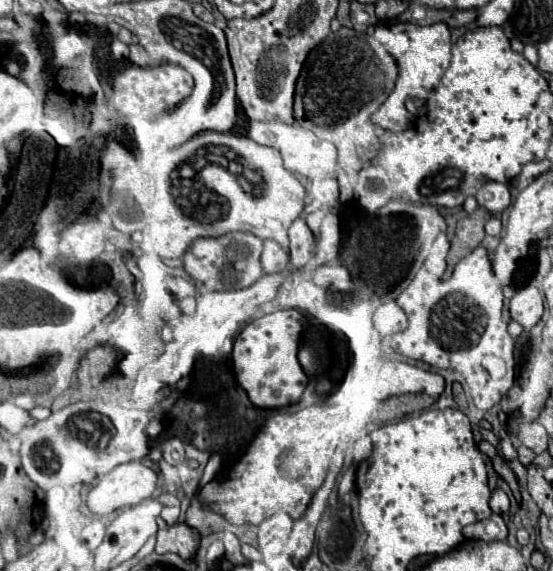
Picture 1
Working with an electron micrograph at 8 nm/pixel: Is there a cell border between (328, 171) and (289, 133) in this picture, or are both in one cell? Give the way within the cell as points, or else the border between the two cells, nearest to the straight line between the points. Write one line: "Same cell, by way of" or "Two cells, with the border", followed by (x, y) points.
Same cell, by way of (321, 157)

